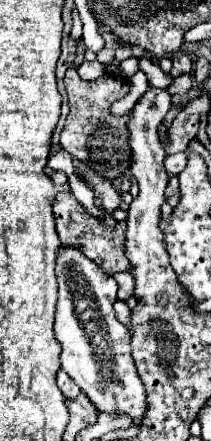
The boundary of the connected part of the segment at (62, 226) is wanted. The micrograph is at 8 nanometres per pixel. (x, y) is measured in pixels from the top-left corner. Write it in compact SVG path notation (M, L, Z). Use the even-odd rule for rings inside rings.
M57 193L53 203L53 215L57 225L57 235L63 245L77 245L85 253L85 257L97 261L105 273L119 273L129 269L129 261L125 257L125 221L117 223L113 231L105 229L95 217L91 217L73 197L73 193Z

